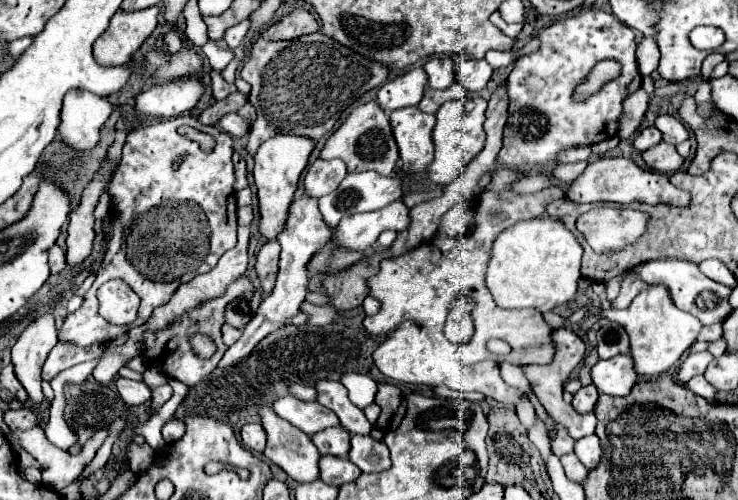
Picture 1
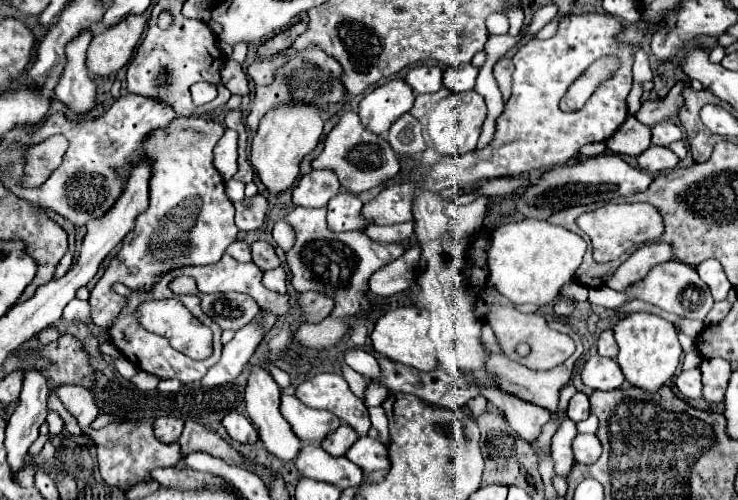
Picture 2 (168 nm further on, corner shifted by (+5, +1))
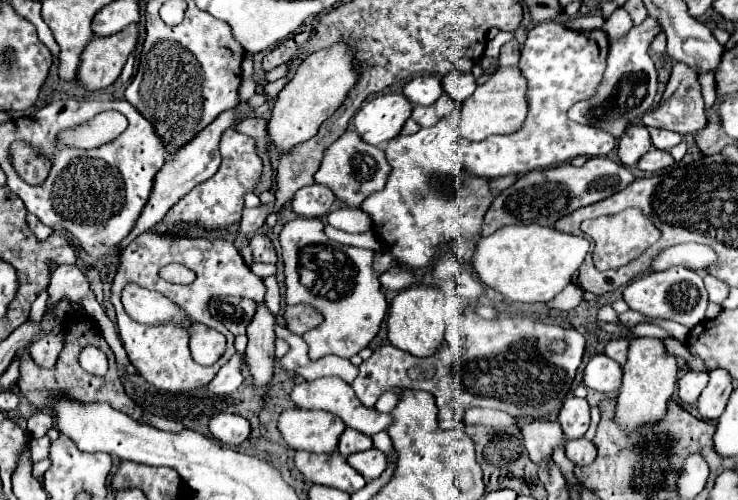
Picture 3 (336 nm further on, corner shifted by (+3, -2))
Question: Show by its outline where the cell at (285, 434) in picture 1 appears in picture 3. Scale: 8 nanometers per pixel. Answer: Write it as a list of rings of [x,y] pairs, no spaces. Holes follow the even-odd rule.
[[[259,304],[257,314],[253,316],[253,322],[247,328],[247,366],[249,374],[253,376],[253,386],[259,390],[265,390],[267,384],[271,384],[273,378],[273,366],[275,366],[275,318],[265,308],[265,304]]]

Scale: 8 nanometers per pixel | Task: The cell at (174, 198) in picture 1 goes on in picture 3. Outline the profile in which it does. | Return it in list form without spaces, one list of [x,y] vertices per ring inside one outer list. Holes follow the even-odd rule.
[[[233,128],[223,132],[221,142],[219,142],[219,154],[221,154],[221,166],[215,172],[215,176],[197,184],[189,194],[185,194],[165,214],[163,224],[171,238],[195,236],[199,234],[199,230],[205,230],[205,232],[227,230],[229,226],[239,224],[241,210],[243,210],[243,194],[255,188],[263,166],[255,154],[255,142],[235,132]]]

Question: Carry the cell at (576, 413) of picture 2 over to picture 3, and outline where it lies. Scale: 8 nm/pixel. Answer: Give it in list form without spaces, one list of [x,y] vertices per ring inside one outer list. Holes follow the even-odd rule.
[[[569,398],[561,406],[559,424],[567,438],[581,438],[589,428],[589,404],[585,398]]]

